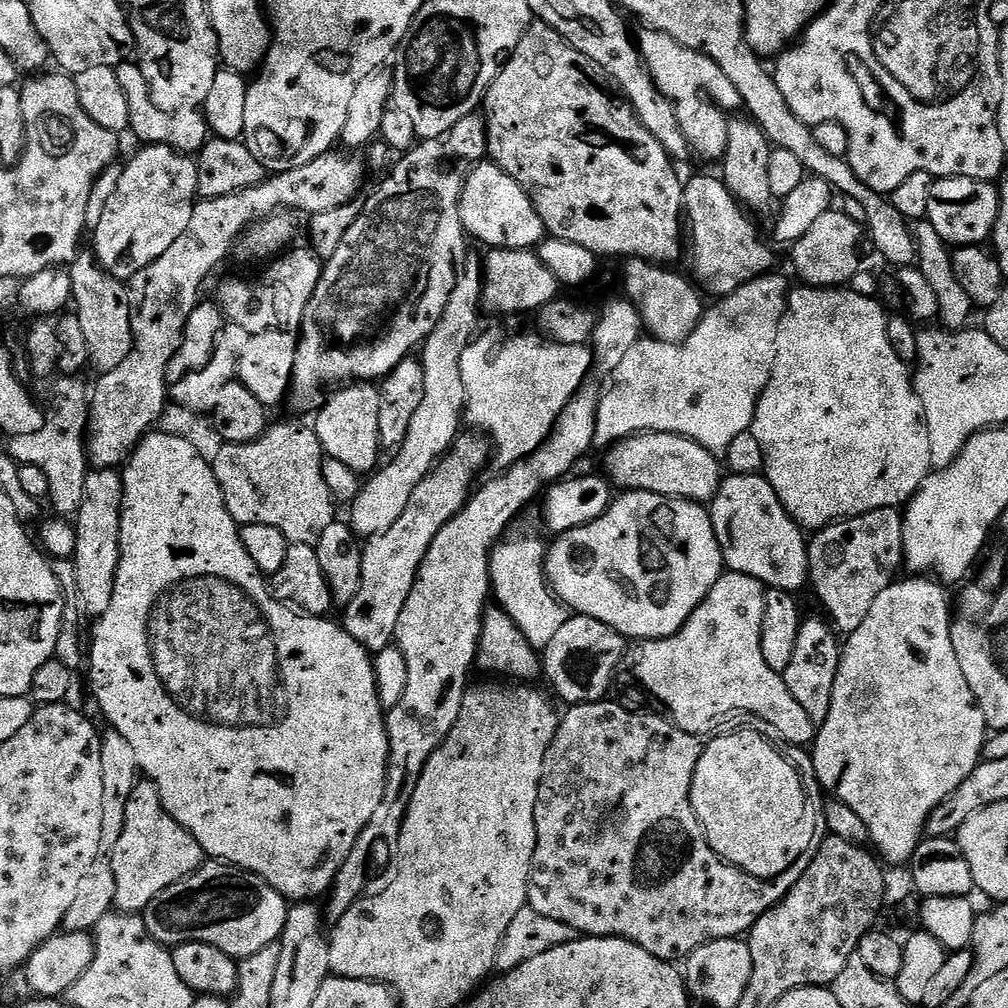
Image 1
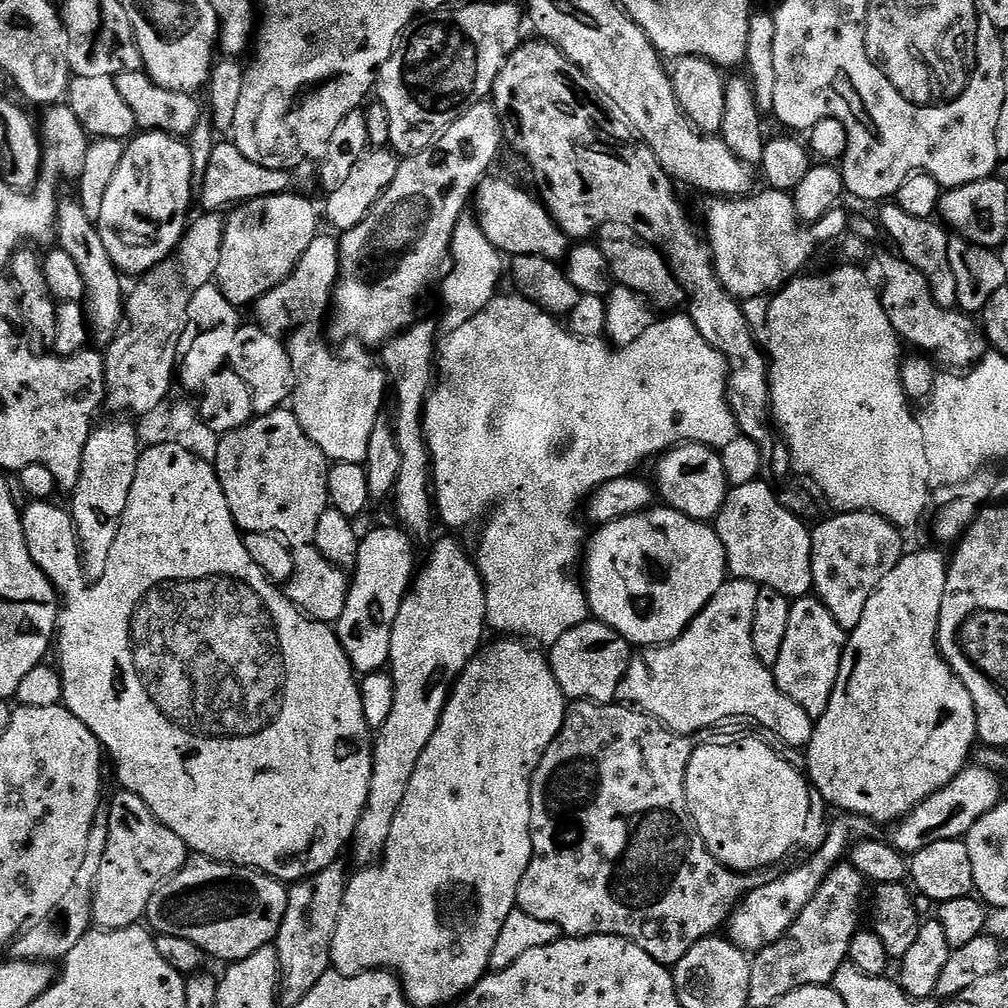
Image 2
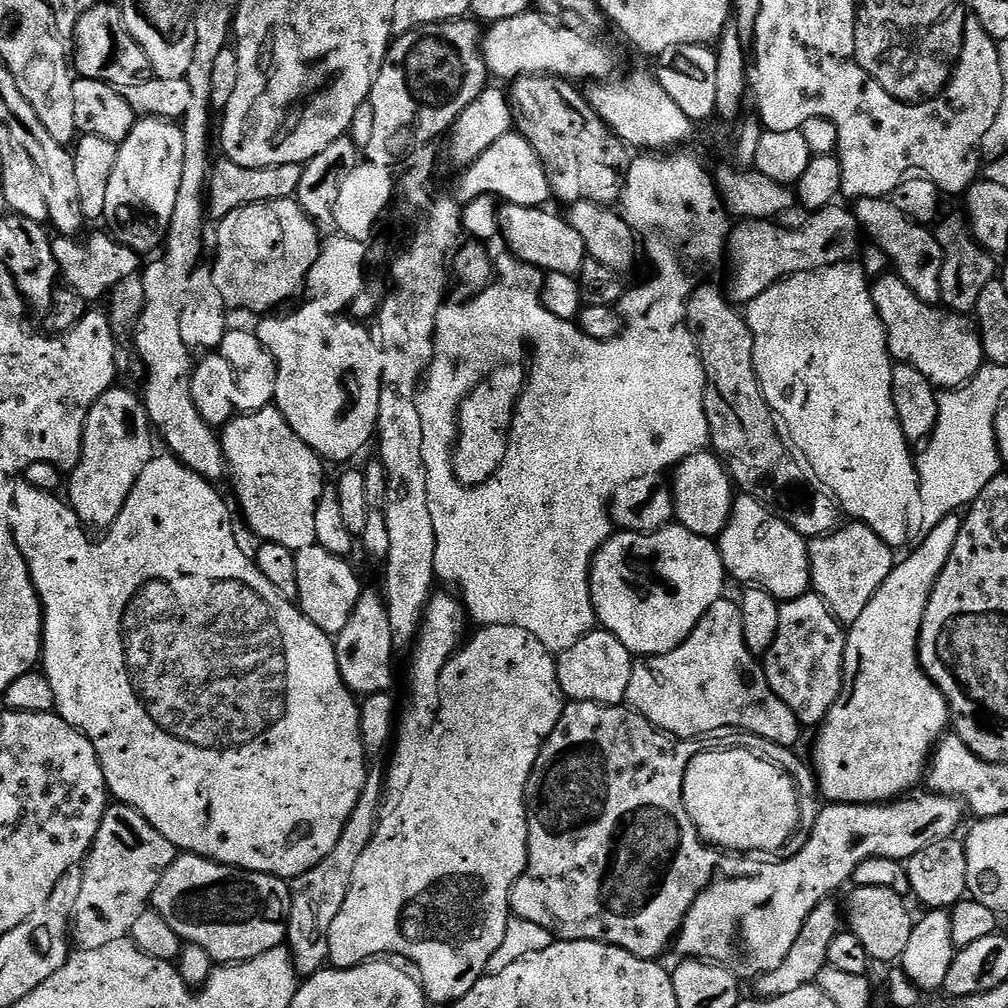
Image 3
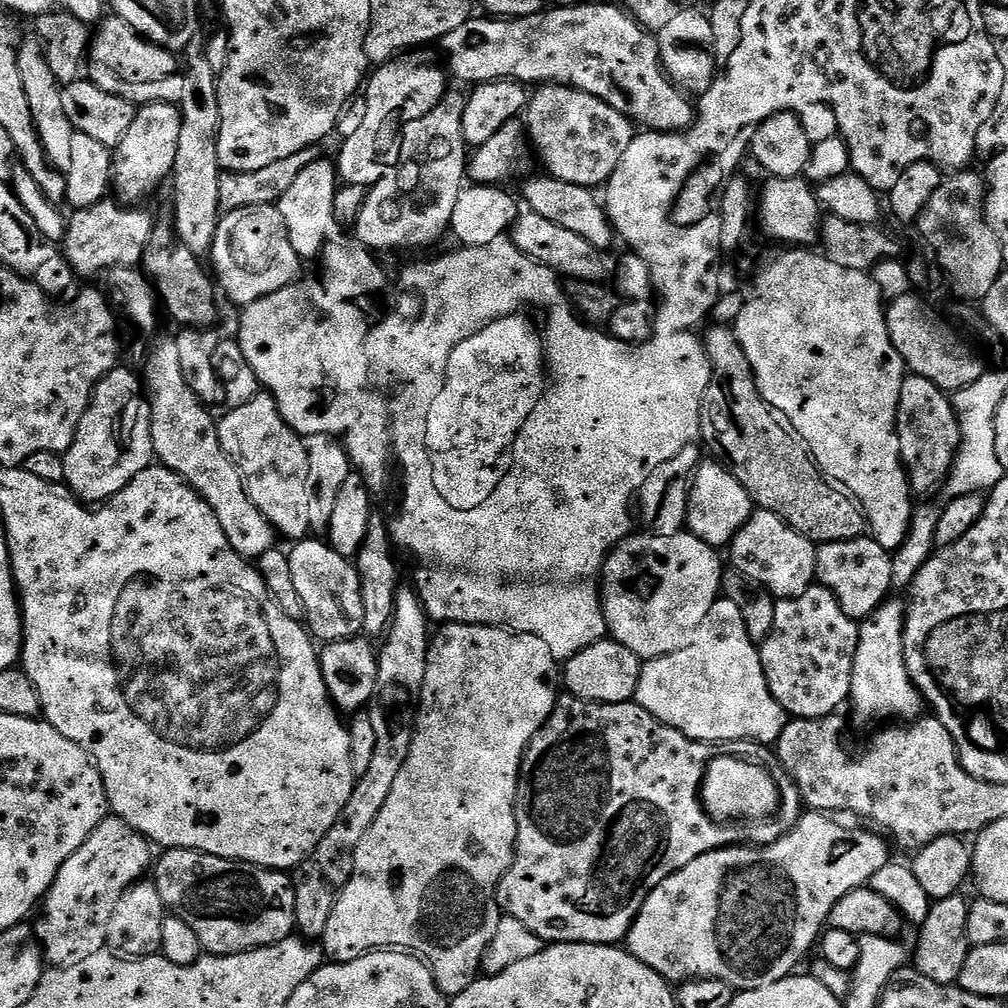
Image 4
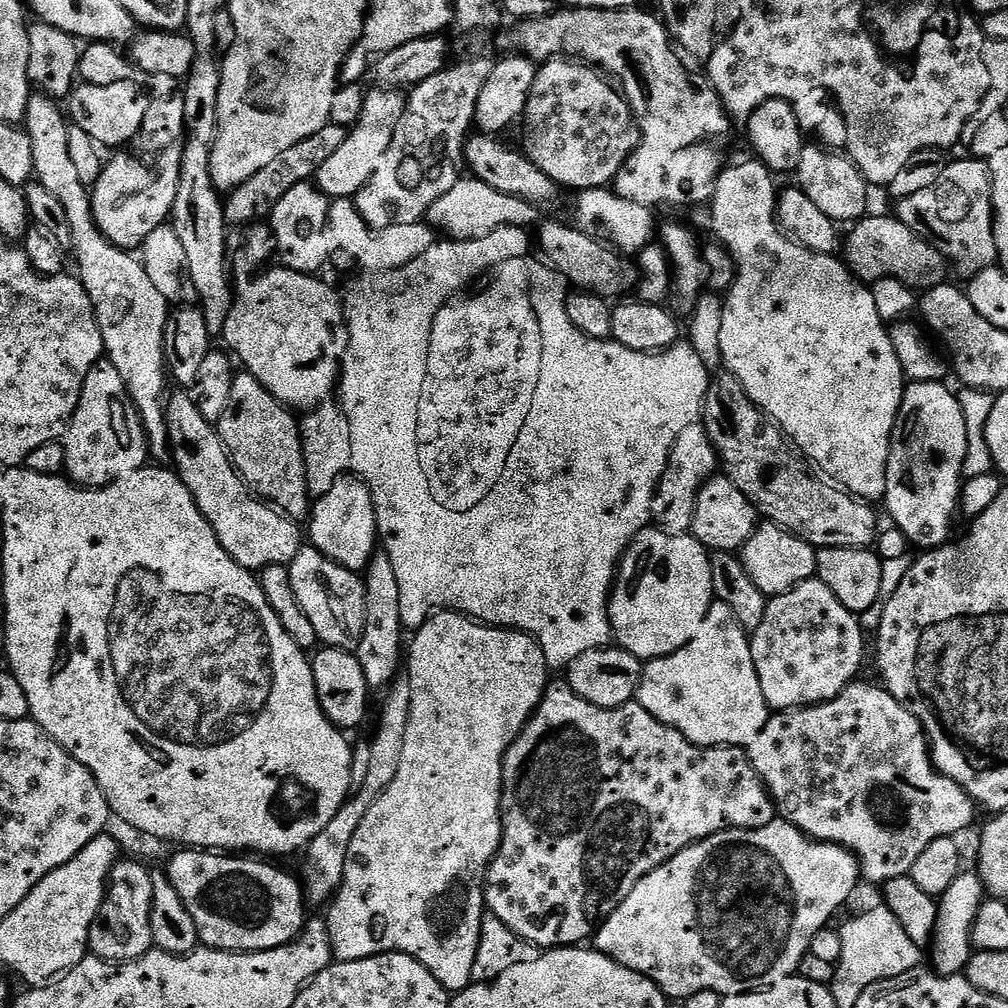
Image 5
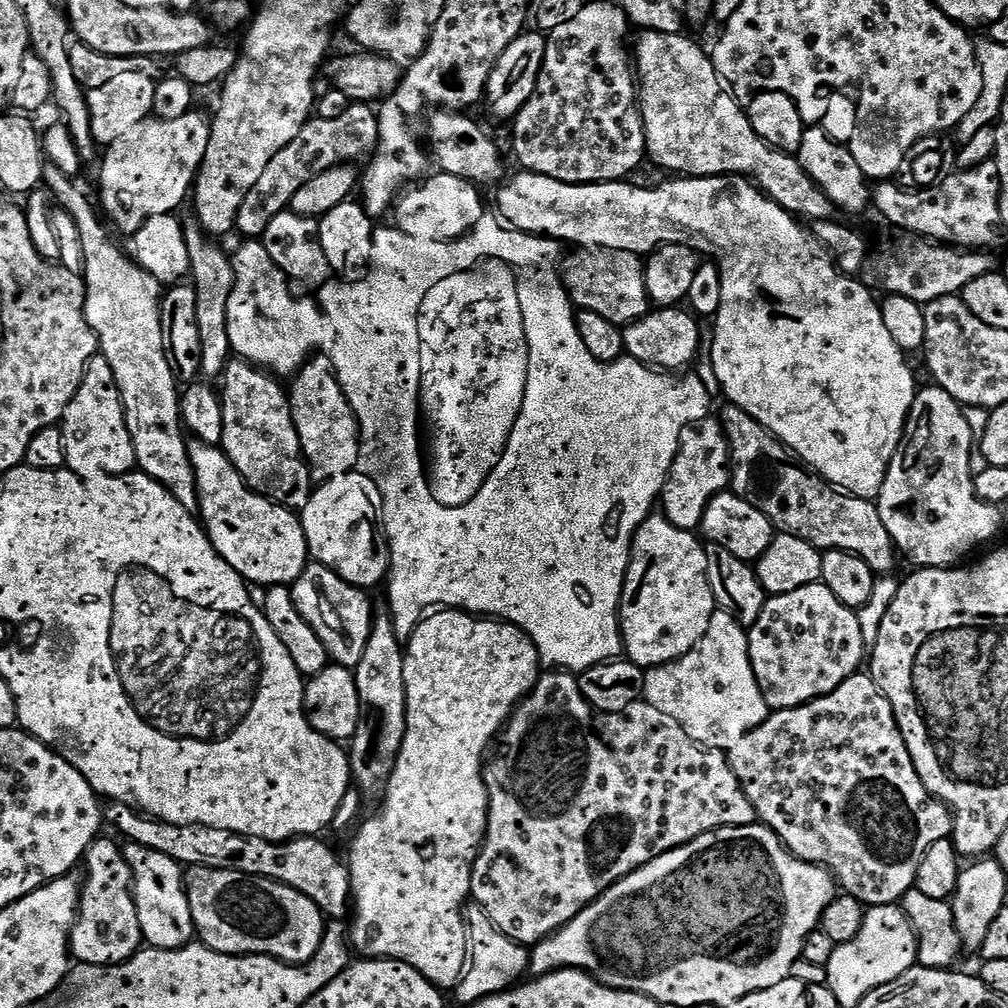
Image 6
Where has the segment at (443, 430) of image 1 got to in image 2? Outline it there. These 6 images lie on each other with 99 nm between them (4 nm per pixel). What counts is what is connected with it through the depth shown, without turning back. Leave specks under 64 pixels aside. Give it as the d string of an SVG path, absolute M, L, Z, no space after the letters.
M468 212L461 213L452 234L448 263L438 284L443 312L440 326L445 333L453 332L468 322L497 295L496 284L503 270L504 273L506 270L506 264L503 264L502 260L504 260L503 255L486 238L477 217L471 213L468 215Z

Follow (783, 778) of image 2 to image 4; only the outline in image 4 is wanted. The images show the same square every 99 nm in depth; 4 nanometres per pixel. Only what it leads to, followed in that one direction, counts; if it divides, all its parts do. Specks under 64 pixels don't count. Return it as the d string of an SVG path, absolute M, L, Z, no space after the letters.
M720 756L709 759L708 767L704 770L704 782L702 785L702 803L705 812L717 822L729 822L728 820L756 820L752 822L764 822L768 815L780 804L780 792L772 781L772 776L764 768L756 764L750 764L746 760L738 760L734 756Z

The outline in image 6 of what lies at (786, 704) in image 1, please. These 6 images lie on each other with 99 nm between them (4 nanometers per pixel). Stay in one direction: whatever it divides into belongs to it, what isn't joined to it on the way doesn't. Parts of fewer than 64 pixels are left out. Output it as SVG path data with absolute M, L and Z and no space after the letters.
M719 610L710 618L704 637L685 656L645 671L643 699L678 722L695 744L713 750L731 748L770 715L750 666L747 631L730 614Z

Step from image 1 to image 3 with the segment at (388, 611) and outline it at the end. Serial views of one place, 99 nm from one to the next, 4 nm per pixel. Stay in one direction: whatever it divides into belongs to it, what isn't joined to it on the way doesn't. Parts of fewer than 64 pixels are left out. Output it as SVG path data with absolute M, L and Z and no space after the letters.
M361 591L360 600L354 606L354 614L350 614L350 622L346 622L346 630L334 637L334 643L342 682L346 682L353 694L365 698L376 692L387 693L391 689L394 649L388 605L379 591Z

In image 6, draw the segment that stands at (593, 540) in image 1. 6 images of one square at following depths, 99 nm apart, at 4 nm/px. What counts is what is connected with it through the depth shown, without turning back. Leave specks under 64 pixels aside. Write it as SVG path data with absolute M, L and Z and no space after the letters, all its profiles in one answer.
M650 514L632 539L632 556L620 595L620 639L627 659L639 668L659 668L685 656L706 634L710 618L718 611L706 578L706 548L696 532L674 526L662 514Z

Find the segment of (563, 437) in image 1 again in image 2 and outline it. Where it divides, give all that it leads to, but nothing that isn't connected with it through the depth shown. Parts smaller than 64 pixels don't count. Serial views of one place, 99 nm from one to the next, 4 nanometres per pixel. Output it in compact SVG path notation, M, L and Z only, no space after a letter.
M448 534L433 546L424 569L415 573L398 618L394 618L388 659L394 688L393 710L374 736L370 794L350 845L360 866L371 865L383 853L390 826L394 826L394 814L398 814L398 806L406 798L406 786L414 778L414 766L418 766L426 742L438 730L452 687L486 640L484 583L469 549L467 552L452 536L455 535Z

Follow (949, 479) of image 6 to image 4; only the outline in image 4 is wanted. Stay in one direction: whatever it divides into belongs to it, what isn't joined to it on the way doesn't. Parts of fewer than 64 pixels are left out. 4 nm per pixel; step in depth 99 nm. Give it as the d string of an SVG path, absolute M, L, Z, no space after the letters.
M905 375L902 394L898 398L896 433L900 462L904 465L909 489L917 497L930 495L936 487L937 491L947 481L952 463L956 460L956 452L960 448L960 423L952 408L949 393L924 377Z

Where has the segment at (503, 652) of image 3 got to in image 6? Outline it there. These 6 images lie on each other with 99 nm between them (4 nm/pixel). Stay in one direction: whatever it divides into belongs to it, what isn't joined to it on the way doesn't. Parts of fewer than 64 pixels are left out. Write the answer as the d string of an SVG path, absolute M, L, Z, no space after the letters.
M436 610L425 615L420 625L414 630L414 634L406 641L404 648L406 734L402 738L396 765L388 779L388 788L382 797L384 805L364 825L361 823L355 829L356 837L353 838L352 845L348 848L348 856L346 855L348 877L352 887L352 904L354 905L354 911L350 916L350 921L352 920L350 944L355 951L356 948L360 951L361 957L369 960L406 962L406 966L414 966L418 974L422 974L431 984L435 984L441 990L452 990L459 984L460 977L464 974L464 965L468 962L468 925L464 922L463 911L472 894L472 864L480 854L480 847L484 844L484 835L488 829L488 791L484 785L483 774L486 753L493 741L497 739L495 736L499 732L501 735L502 729L507 725L508 717L515 712L516 705L532 691L541 675L540 655L534 642L530 642L526 633L519 632L512 624L497 622L492 618L481 618L463 610Z

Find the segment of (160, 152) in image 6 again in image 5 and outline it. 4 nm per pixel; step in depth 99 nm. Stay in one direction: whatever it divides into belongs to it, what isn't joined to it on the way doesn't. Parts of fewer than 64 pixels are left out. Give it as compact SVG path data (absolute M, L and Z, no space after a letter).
M166 148L155 159L156 165L147 168L132 156L116 156L101 167L100 177L90 192L92 213L98 230L114 246L125 250L143 249L146 238L158 226L169 223L180 181L180 148Z

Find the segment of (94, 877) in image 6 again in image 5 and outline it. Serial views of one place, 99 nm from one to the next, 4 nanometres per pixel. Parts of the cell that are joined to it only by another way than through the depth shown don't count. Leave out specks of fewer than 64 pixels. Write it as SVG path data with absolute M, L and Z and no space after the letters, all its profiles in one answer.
M117 859L108 875L102 906L90 926L88 946L91 955L97 956L99 960L122 964L153 951L150 930L150 910L154 902L152 877L146 865L139 864L136 860Z

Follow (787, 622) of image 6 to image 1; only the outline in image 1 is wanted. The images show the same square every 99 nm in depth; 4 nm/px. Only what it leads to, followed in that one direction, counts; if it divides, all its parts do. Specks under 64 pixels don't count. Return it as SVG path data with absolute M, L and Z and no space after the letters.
M801 619L798 642L790 658L790 666L786 666L782 674L784 685L788 687L790 694L794 694L798 706L806 710L810 722L816 725L826 722L826 714L830 714L830 698L834 698L834 678L838 678L838 662L842 647L841 641L836 641L835 635L837 636L837 633L827 619Z

